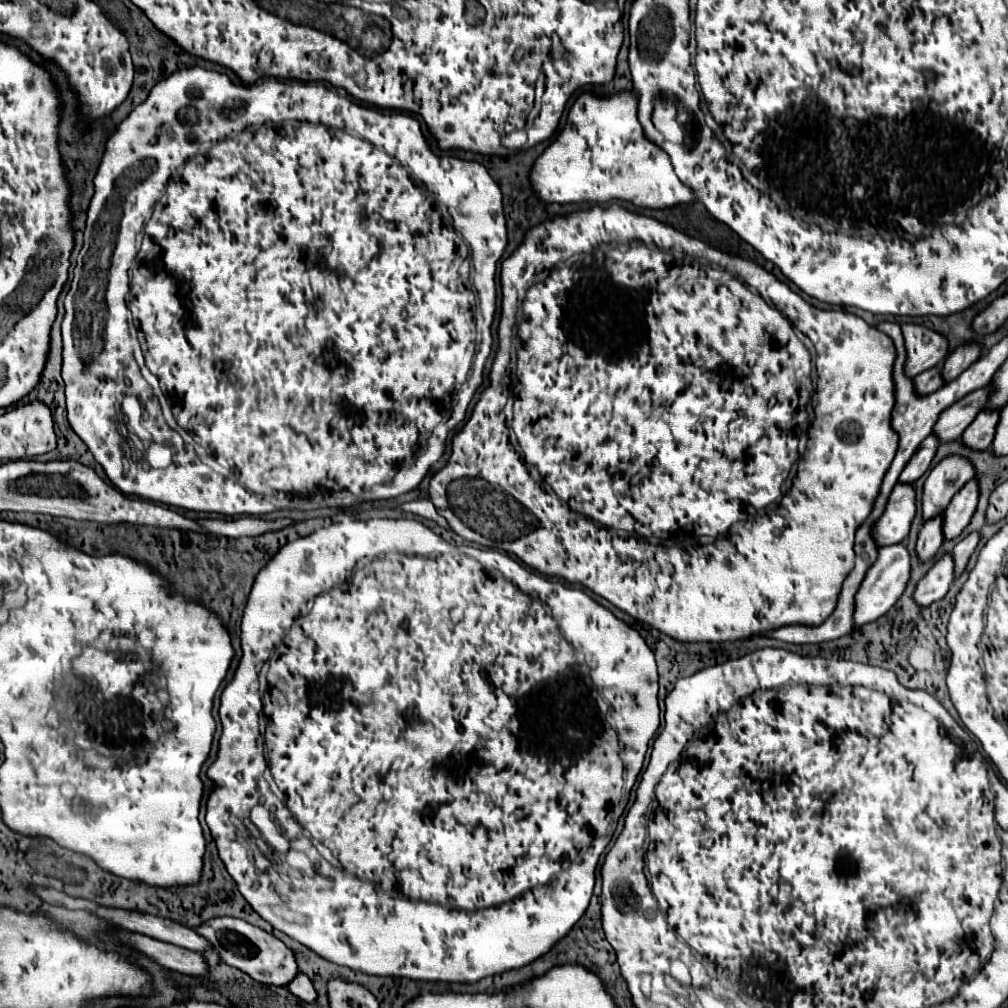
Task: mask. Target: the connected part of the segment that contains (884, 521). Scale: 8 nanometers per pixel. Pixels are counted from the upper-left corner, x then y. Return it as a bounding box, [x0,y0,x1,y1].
[874,483,916,547]

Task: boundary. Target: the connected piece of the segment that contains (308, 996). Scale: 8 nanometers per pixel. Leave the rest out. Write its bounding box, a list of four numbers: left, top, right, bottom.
[286,973,316,1003]

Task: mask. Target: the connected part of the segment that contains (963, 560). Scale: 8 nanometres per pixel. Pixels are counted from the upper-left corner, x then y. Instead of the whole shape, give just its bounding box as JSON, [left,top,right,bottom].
[954,531,980,575]

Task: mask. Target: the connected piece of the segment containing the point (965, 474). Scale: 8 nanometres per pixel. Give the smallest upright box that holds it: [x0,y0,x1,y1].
[922,455,974,519]

